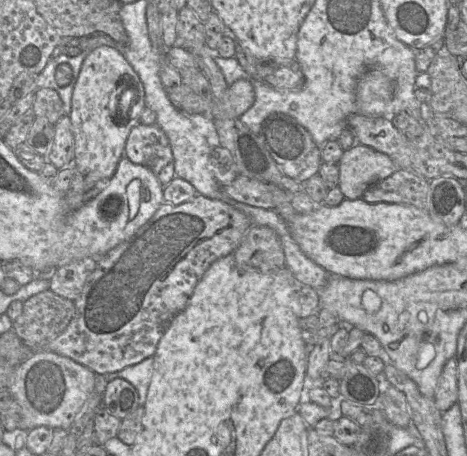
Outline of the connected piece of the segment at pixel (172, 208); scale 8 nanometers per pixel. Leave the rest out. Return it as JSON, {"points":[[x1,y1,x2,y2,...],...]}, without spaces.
{"points":[[197,194,192,199,180,204,172,205,163,202,151,219,144,224,130,239,120,243,106,254,97,259,95,270,87,277,86,282,74,300,75,313,65,330,55,339,49,341,44,349,56,354,69,357,91,369,97,375,105,375,117,372,125,367,137,364,145,358,153,356,157,345,167,327,175,316,185,307,196,285,201,280,210,265,216,260,232,254,238,247,247,231,252,226,250,219,233,205,218,199,211,199,201,194]]}

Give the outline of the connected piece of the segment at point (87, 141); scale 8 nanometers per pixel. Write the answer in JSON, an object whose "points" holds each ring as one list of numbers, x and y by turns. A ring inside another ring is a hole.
{"points":[[105,45,92,50,83,61,72,94,72,109,69,116,74,136,74,163,72,165,74,169,84,176,90,172,98,172,102,180,109,180,124,156,127,137,131,129,140,123,145,107,143,83,122,53,117,48],[124,102,130,103,127,118,122,108]]}

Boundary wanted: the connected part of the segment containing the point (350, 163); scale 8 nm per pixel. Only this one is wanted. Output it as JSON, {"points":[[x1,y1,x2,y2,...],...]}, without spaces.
{"points":[[359,143,344,151,338,166,338,187,349,200,360,199,371,185,397,171,388,155]]}

